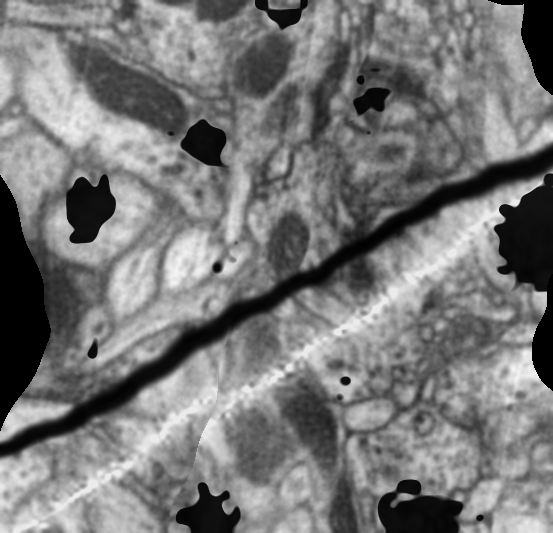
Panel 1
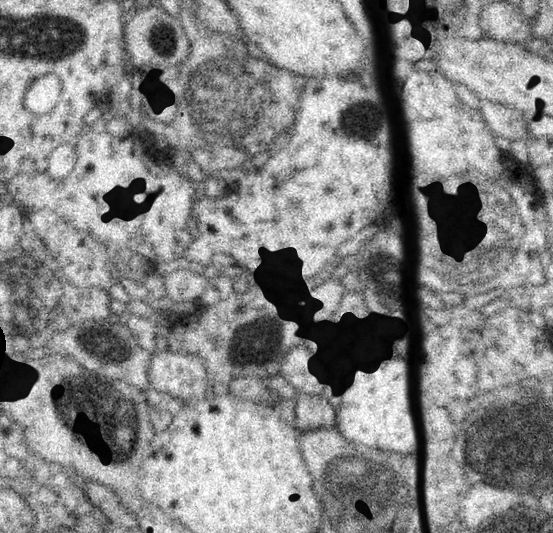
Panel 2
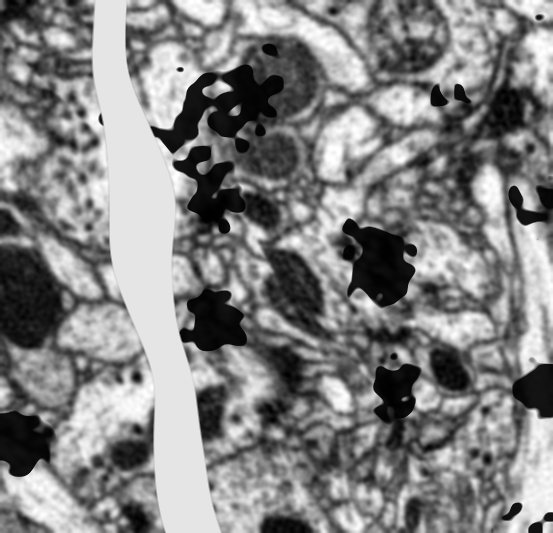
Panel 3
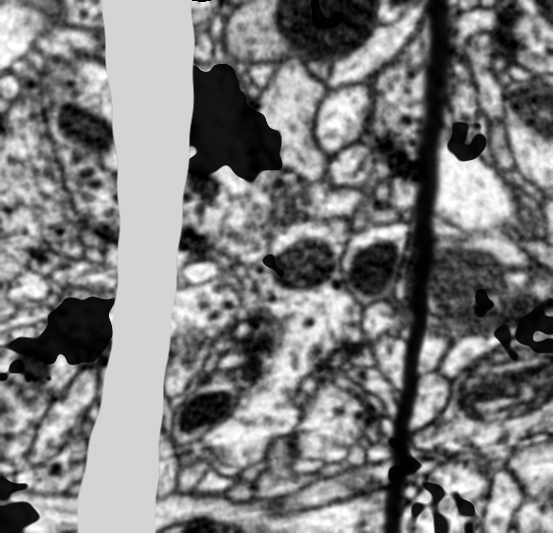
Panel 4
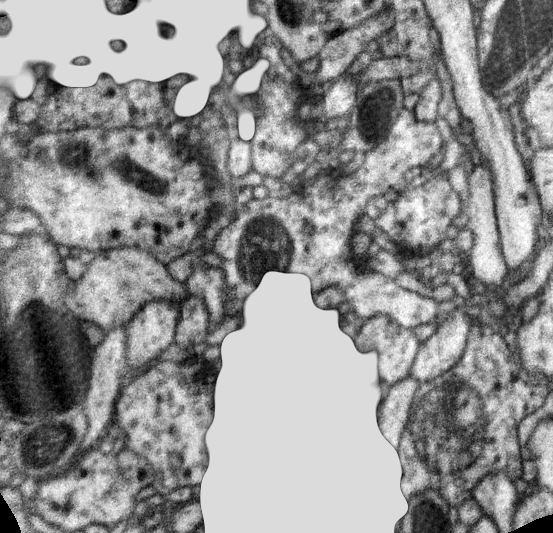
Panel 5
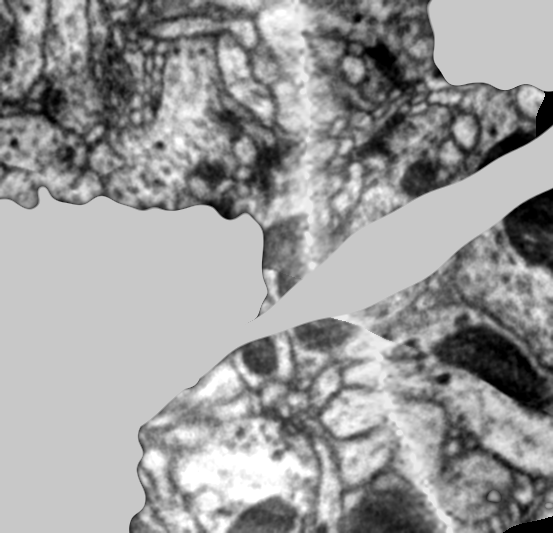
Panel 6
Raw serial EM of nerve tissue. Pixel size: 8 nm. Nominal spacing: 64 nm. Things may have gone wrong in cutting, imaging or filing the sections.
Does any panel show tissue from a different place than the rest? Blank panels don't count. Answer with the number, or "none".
2

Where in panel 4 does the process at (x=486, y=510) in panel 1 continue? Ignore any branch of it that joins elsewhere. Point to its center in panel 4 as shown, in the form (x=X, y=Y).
(x=507, y=497)

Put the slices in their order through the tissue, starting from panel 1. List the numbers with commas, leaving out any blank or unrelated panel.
1, 6, 3, 5, 4

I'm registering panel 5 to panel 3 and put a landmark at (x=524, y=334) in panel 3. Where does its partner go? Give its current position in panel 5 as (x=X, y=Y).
(x=467, y=116)

